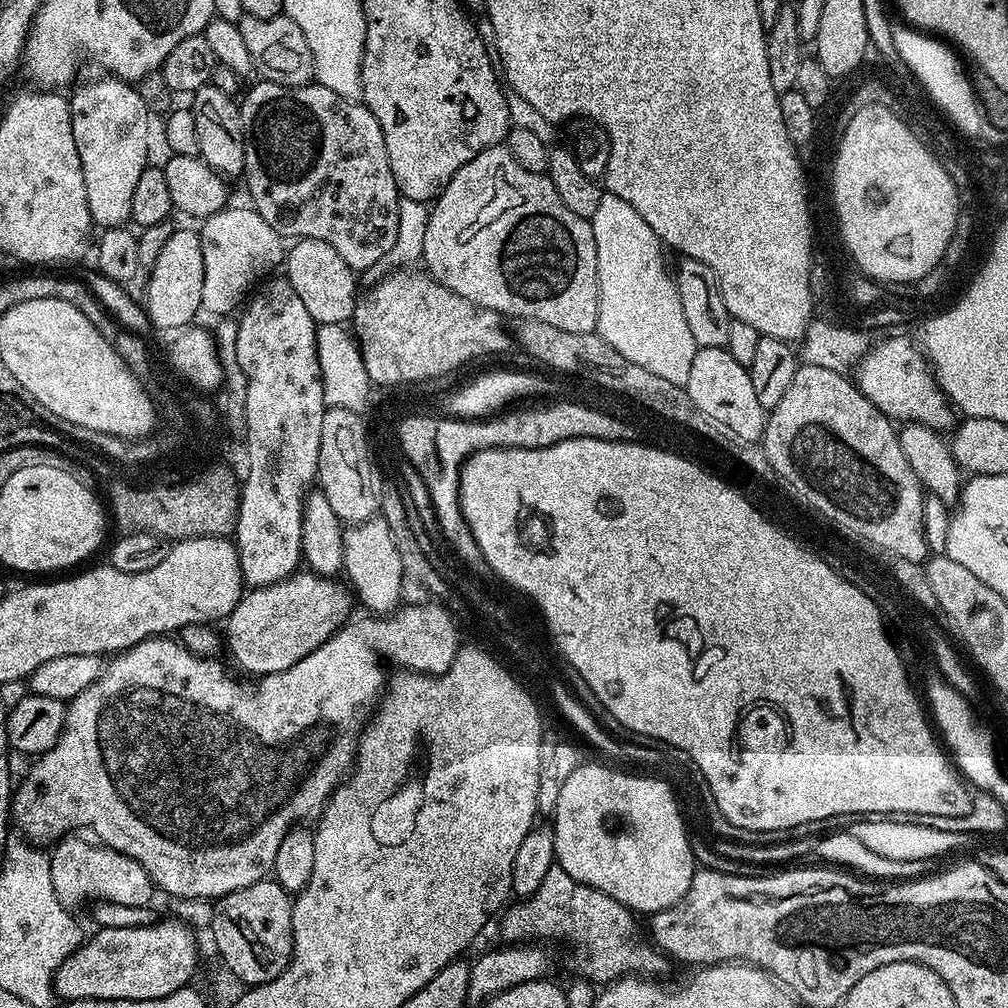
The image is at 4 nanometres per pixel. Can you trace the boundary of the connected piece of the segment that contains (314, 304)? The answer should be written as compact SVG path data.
M318 238L297 239L293 248L286 252L286 277L295 293L302 298L302 303L317 325L347 325L352 319L358 299L356 288L357 273L348 265L346 258L330 246L330 242Z

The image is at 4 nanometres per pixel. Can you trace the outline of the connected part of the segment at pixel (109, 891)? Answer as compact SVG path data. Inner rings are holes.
M69 834L59 841L51 849L50 874L54 881L54 894L58 894L58 902L66 906L69 910L76 910L79 904L87 905L89 902L118 902L118 906L138 906L139 908L151 905L154 885L150 874L134 858L122 854L113 848L106 848L99 842L91 839L79 840L81 837L76 834Z

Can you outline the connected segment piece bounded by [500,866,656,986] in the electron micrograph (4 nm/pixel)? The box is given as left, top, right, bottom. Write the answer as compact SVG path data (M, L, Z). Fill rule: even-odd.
M558 866L546 873L542 886L538 886L532 896L514 904L503 913L504 921L500 924L505 941L565 940L572 947L572 964L580 971L577 973L597 986L607 986L625 976L643 977L656 968L655 958L648 956L644 949L646 936L636 925L637 913L610 898L610 894L602 894L602 890L594 890L570 878L570 874ZM644 968L648 972L644 972Z

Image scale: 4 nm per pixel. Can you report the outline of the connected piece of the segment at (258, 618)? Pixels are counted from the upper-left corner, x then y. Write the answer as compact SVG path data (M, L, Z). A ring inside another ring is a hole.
M297 570L285 580L245 591L226 618L224 632L222 628L223 643L226 648L228 644L237 666L244 672L253 672L256 678L263 678L290 670L294 662L302 662L306 654L318 650L353 615L353 593L338 581L311 570Z

